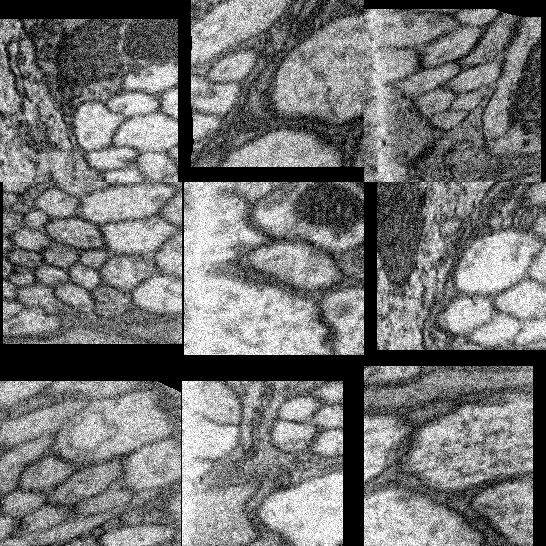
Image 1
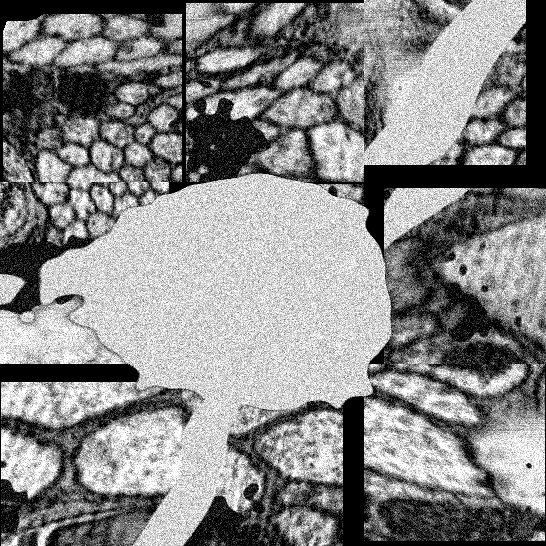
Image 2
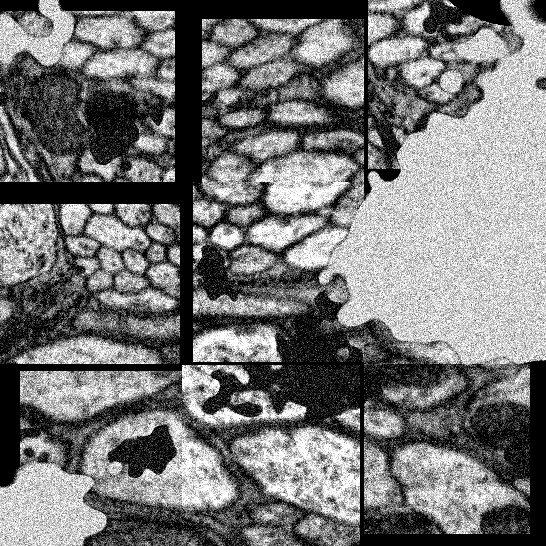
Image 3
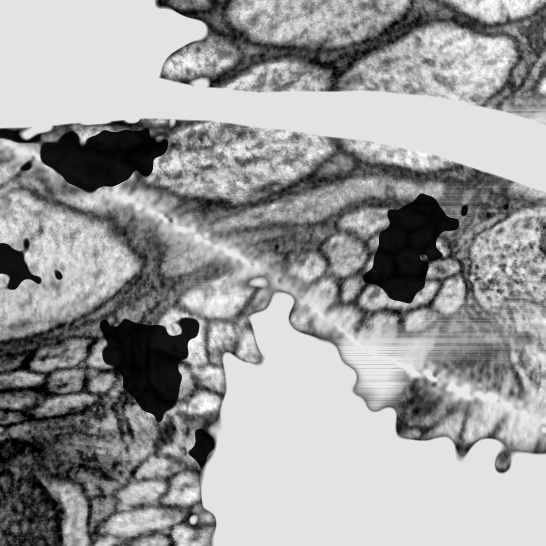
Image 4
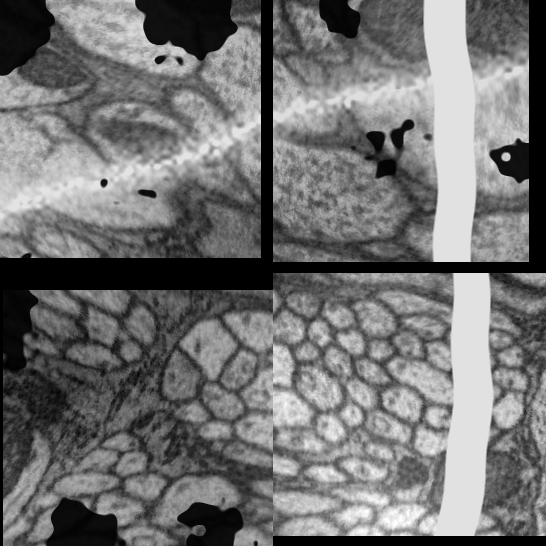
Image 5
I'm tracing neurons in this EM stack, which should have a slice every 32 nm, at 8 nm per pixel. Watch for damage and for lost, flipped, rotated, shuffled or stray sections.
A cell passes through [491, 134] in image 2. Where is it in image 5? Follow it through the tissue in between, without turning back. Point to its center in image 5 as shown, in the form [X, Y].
[102, 328]

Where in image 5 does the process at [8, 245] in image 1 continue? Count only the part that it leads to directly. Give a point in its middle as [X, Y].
[405, 403]

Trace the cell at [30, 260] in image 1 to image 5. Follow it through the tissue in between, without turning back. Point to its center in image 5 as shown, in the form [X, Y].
[373, 372]

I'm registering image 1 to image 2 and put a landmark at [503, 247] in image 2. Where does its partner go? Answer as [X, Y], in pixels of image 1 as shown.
[301, 499]

